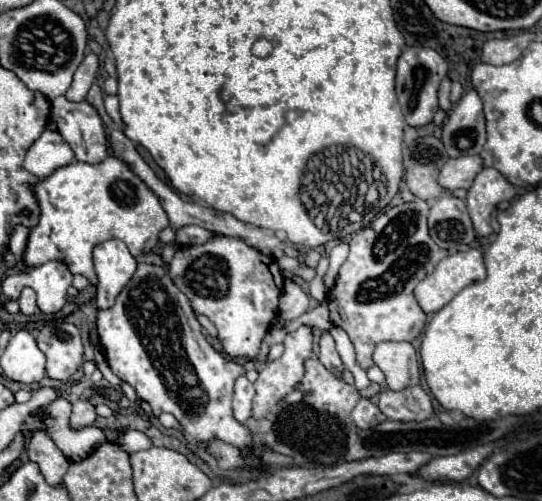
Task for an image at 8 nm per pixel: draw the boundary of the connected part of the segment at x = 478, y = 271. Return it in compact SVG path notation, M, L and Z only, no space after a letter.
M478 249L462 251L444 257L436 269L424 277L414 289L414 297L426 315L440 311L446 303L454 299L468 283L484 281L486 267L482 253Z

